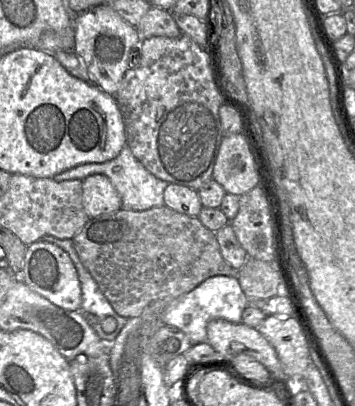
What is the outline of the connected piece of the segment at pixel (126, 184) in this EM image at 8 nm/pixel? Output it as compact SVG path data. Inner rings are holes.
M125 145L119 155L103 163L85 163L56 174L52 179L57 182L71 179L83 180L93 174L103 174L107 176L114 188L119 193L122 200L122 208L125 210L144 211L154 207L164 205L164 190L169 185L151 174L133 155L131 149Z

